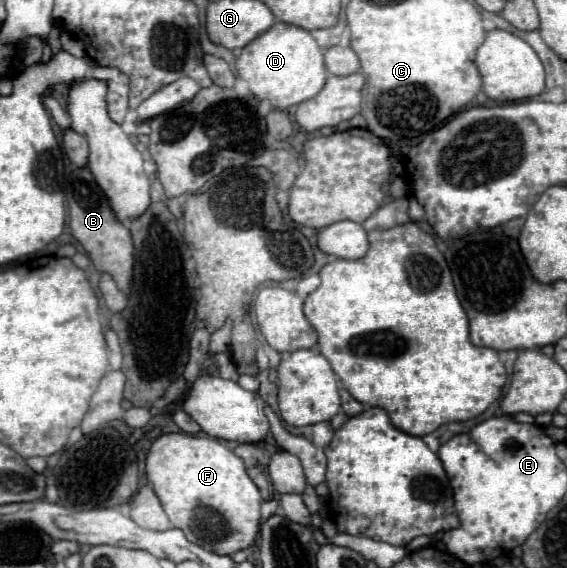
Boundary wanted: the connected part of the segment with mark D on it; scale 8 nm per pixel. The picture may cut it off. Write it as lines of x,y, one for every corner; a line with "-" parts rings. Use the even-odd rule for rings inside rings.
276,22
270,30
244,46
236,60
236,72
248,82
250,92
256,98
268,100
278,110
286,110
314,98
328,80
328,72
324,68
324,50
308,30
286,22

